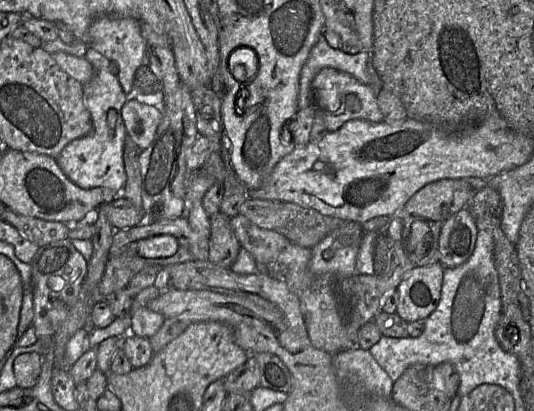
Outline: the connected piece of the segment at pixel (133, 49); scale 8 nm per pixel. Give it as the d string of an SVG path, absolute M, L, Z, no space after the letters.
M99 16L88 29L87 44L116 64L119 84L124 92L129 94L129 98L134 98L132 94L134 75L147 58L147 43L142 35L141 23L130 17Z

